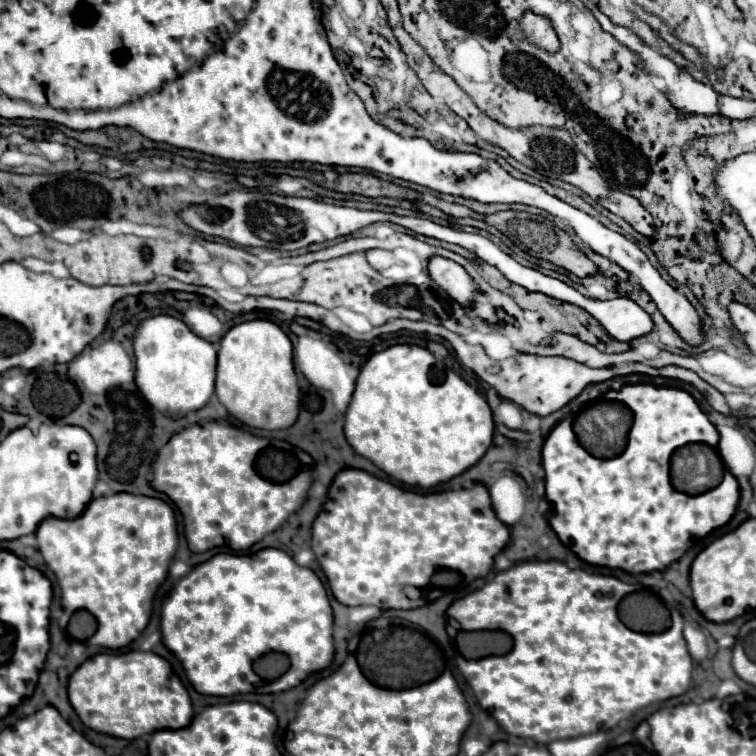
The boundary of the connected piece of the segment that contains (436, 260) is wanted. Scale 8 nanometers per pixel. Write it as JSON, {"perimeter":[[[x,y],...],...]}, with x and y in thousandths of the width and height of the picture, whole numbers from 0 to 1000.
{"perimeter":[[[573,339],[565,349],[565,357],[570,370],[597,394],[602,394],[607,402],[623,402],[631,378],[610,349],[583,339]]]}

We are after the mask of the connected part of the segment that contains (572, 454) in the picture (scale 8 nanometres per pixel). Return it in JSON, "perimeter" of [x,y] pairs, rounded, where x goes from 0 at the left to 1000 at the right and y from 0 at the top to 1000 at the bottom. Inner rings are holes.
{"perimeter":[[[861,508],[827,511],[816,519],[803,519],[806,529],[824,532],[835,540],[840,556],[832,571],[829,593],[806,608],[782,603],[758,577],[755,553],[742,556],[726,574],[718,590],[718,619],[721,619],[721,643],[726,664],[726,693],[737,704],[739,714],[755,725],[769,741],[803,751],[821,751],[835,759],[880,754],[885,746],[898,741],[922,712],[935,709],[940,701],[959,696],[975,675],[978,667],[978,640],[975,635],[956,635],[948,646],[935,648],[922,656],[898,651],[888,640],[885,608],[893,593],[911,585],[933,585],[948,590],[951,571],[927,545],[914,521],[898,513],[869,513]]]}

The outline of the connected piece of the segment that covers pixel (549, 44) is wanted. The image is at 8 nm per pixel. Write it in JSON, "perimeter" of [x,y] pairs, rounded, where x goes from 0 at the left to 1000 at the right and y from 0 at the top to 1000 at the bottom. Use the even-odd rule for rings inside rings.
{"perimeter":[[[694,13],[689,21],[689,29],[687,29],[687,37],[689,37],[689,45],[694,53],[700,53],[702,58],[708,58],[724,69],[737,69],[742,63],[737,42],[734,42],[729,26],[721,21]]]}

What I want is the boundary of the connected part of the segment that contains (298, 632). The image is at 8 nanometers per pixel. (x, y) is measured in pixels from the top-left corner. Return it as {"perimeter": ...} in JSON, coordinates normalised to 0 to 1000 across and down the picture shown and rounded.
{"perimeter":[[[351,725],[327,735],[284,733],[279,741],[258,749],[247,762],[239,765],[239,770],[216,796],[213,833],[218,854],[239,873],[247,897],[258,907],[258,913],[279,921],[311,921],[324,915],[374,915],[388,907],[396,907],[409,892],[433,884],[443,868],[440,807],[435,802],[435,791],[425,767],[411,751],[396,749],[388,735],[369,725]]]}

